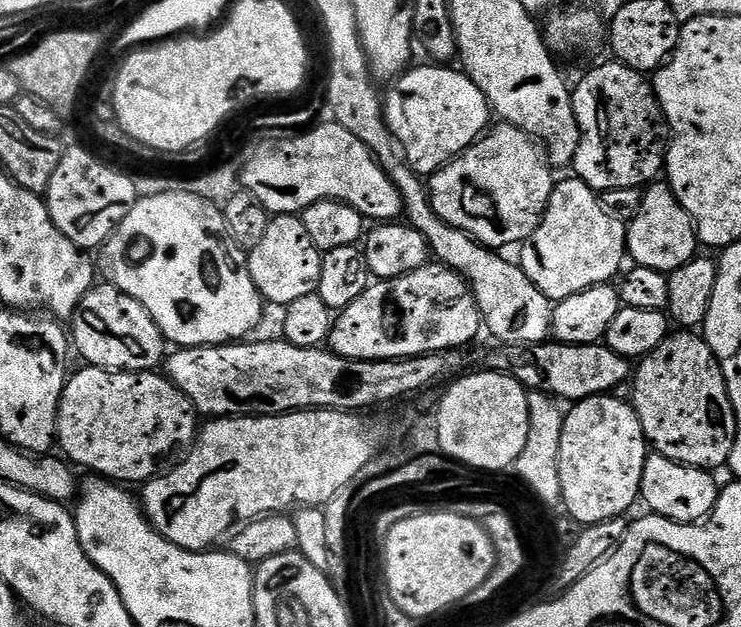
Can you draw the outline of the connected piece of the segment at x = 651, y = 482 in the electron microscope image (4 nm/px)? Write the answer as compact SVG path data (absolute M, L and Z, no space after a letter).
M652 454L644 467L640 495L643 503L648 503L649 513L665 516L676 524L703 522L711 516L718 495L718 483L712 476L715 475L711 471L692 468L688 464L679 464L665 456Z

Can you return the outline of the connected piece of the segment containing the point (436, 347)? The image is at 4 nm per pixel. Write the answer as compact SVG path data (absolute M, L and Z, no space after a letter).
M429 262L398 278L369 283L367 290L358 294L358 298L354 298L354 302L350 302L350 306L343 308L335 317L327 347L347 360L405 360L411 356L464 348L481 328L480 312L468 283L453 268Z

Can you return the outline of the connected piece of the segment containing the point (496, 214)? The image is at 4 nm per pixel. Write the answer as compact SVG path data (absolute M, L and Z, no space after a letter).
M513 124L497 125L462 155L432 173L427 185L432 208L446 223L467 232L486 248L504 250L507 244L516 246L527 240L538 227L554 179L553 169L533 137Z

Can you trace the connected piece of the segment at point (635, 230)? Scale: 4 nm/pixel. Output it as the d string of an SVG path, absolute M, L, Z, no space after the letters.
M653 182L643 189L638 214L627 225L627 229L627 255L633 265L671 274L684 264L689 264L697 255L696 227L667 183Z

